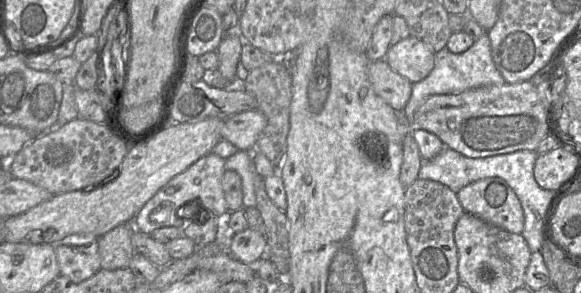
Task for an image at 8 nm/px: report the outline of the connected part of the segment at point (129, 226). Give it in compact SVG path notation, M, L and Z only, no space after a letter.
M133 222L123 223L98 237L98 252L102 269L128 268L135 253L131 242L133 229Z

